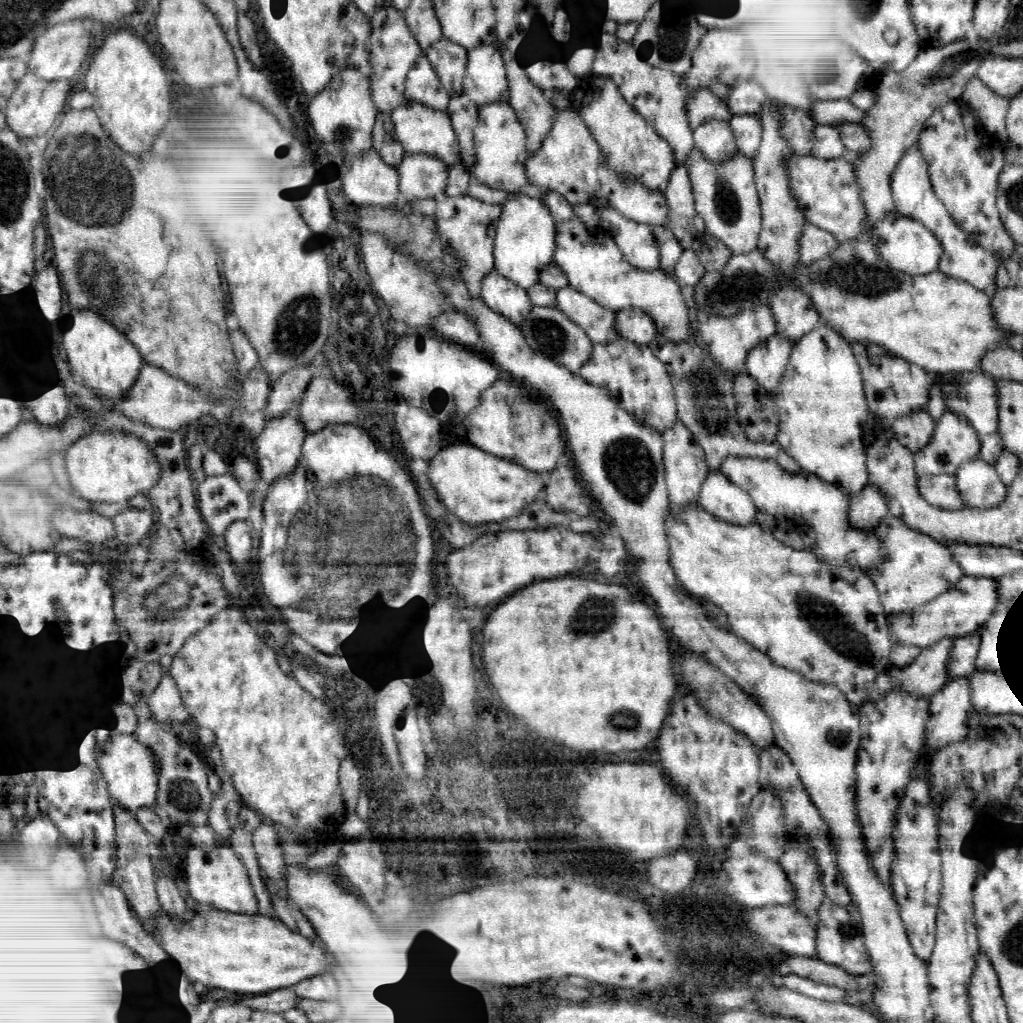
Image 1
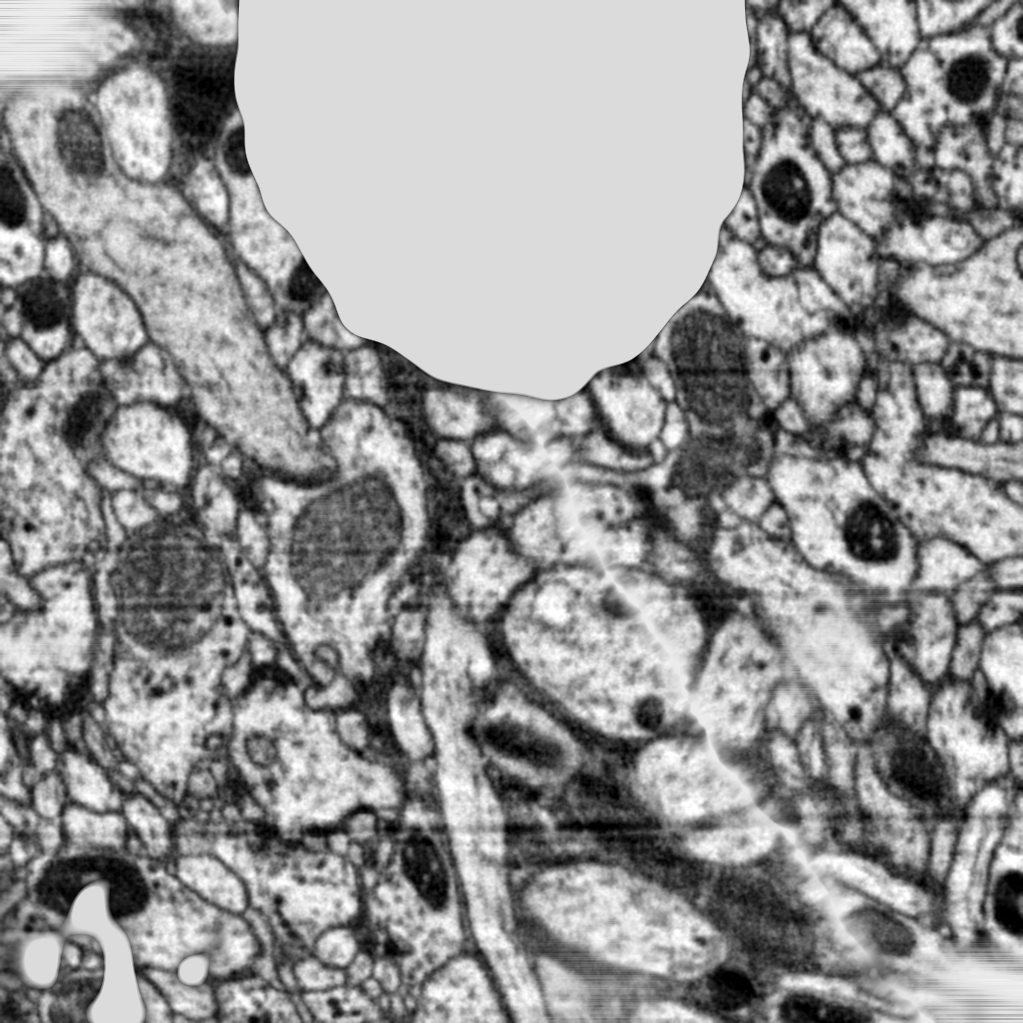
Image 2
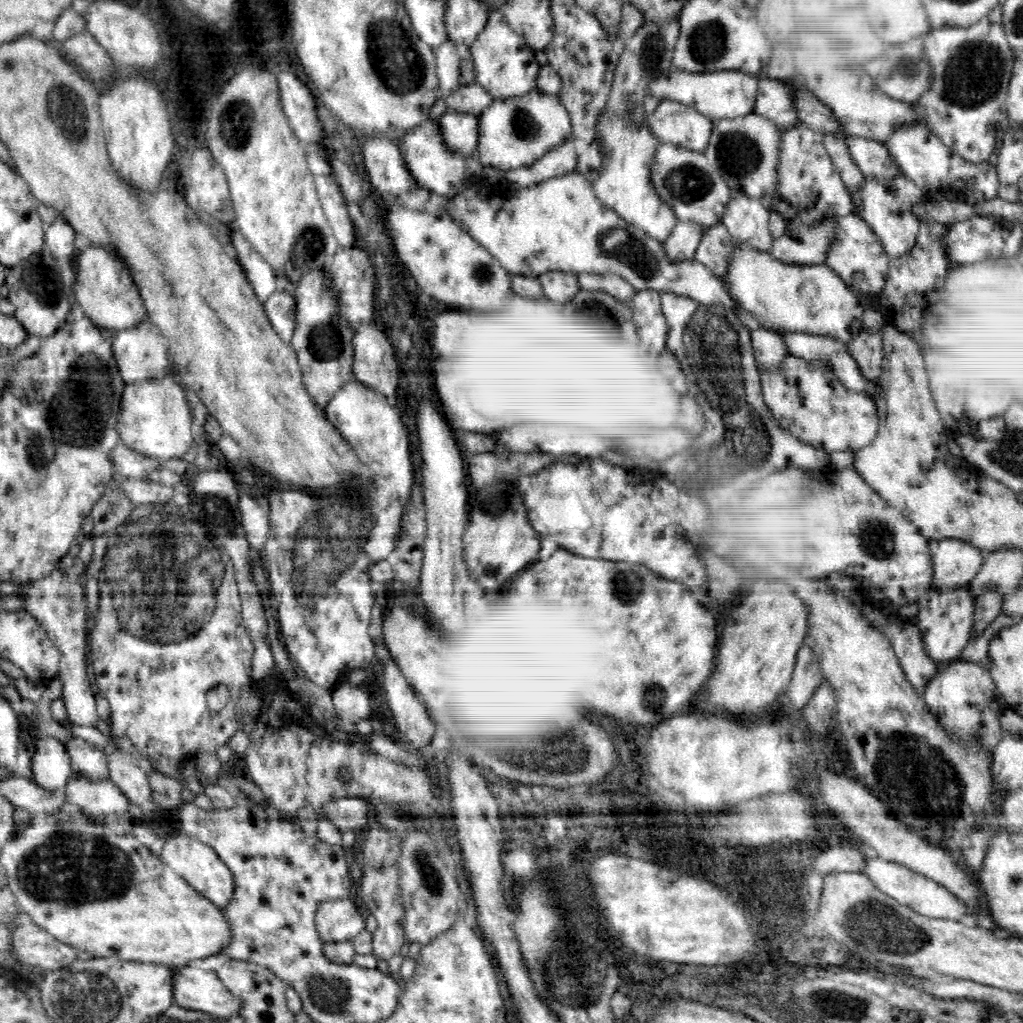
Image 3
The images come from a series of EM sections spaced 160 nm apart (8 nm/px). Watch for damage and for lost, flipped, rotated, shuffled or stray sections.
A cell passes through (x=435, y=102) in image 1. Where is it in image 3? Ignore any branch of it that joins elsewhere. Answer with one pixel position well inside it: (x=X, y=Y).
(x=426, y=10)

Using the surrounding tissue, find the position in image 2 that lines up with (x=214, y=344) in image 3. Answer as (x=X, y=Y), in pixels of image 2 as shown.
(x=217, y=349)

